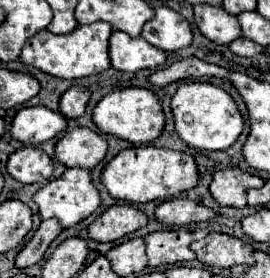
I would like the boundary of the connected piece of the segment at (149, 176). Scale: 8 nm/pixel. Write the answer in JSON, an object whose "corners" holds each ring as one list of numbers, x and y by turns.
{"corners":[[139,146,121,150,115,158,111,158,101,172,101,182,109,190,111,198,131,204,145,204,151,200,173,198,185,190,191,190,199,182,199,172,193,156,189,154,155,146]]}

